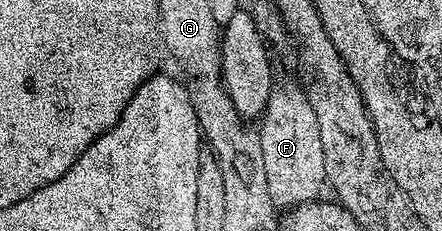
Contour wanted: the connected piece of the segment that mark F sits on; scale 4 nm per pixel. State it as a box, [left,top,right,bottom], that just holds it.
[260,81,327,208]

